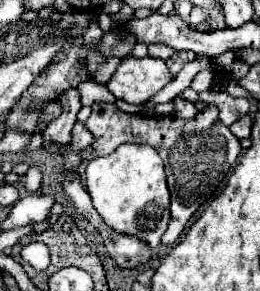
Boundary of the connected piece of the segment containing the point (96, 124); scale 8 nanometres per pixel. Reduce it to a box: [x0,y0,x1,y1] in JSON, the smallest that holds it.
[80,103,240,245]

